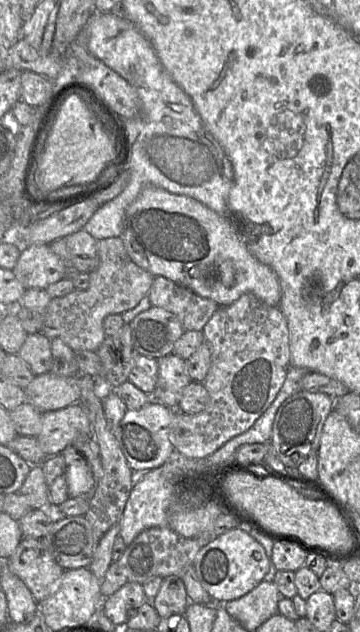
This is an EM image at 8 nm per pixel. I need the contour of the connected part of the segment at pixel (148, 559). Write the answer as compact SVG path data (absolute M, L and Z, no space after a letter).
M154 527L142 531L133 542L126 547L121 557L110 564L101 580L102 597L108 597L129 582L145 583L152 577L177 576L181 579L185 567L193 564L196 554L201 549L196 539L184 538L169 527Z

